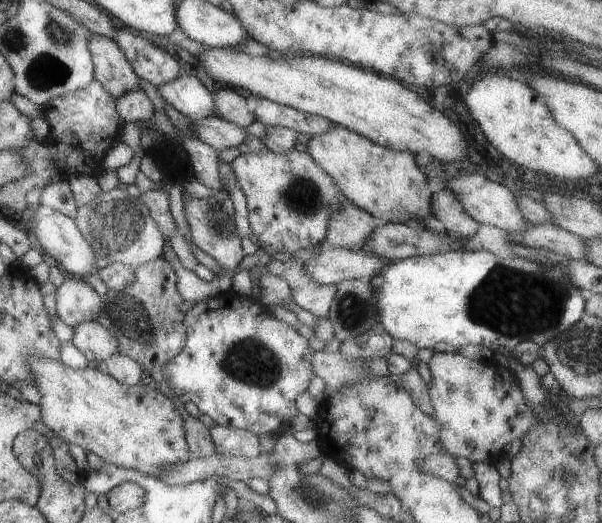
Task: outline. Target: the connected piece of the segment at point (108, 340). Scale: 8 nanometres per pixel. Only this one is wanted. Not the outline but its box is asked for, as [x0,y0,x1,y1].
[69,320,118,362]

